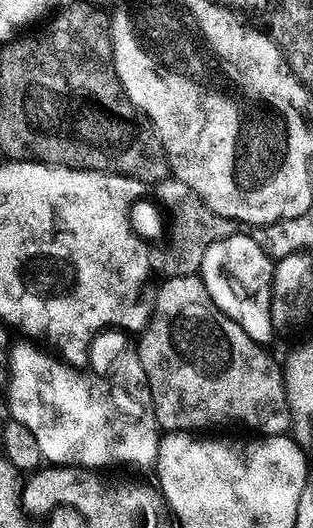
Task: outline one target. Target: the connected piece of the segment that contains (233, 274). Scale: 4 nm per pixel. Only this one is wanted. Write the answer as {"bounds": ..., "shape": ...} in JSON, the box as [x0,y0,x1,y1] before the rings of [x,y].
{"bounds":[200,232,275,344],"shape":[[[232,232],[227,238],[213,242],[204,252],[200,277],[216,308],[236,320],[236,324],[240,324],[240,328],[244,328],[244,332],[248,332],[252,340],[266,344],[270,337],[275,337],[270,311],[274,262],[269,253],[266,255],[262,251],[262,246],[256,239]]]}

